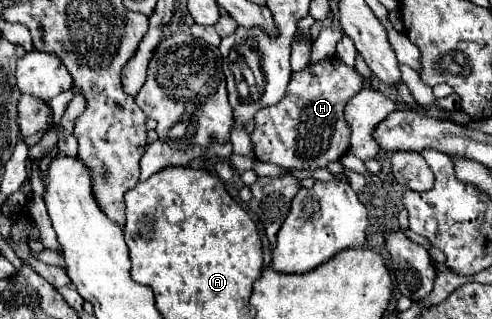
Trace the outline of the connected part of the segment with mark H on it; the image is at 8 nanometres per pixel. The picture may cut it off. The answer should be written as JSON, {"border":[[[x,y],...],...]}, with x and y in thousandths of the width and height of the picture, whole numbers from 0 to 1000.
{"border":[[[683,179],[626,204],[593,229],[581,298],[553,335],[528,342],[512,411],[516,486],[524,505],[561,511],[581,530],[646,530],[671,505],[687,505],[707,473],[707,392],[699,379],[699,329],[736,279],[736,241],[720,210],[699,204]]]}

